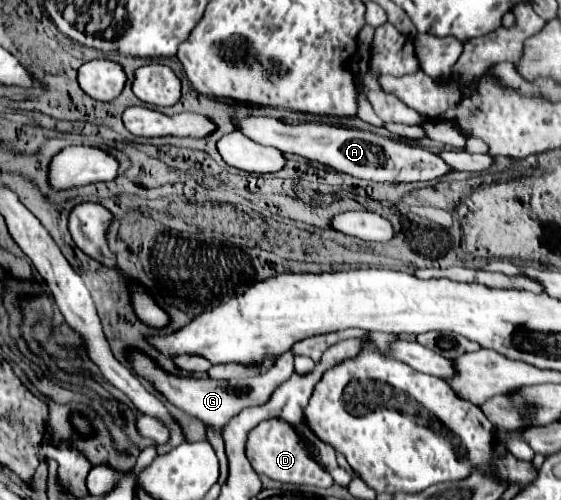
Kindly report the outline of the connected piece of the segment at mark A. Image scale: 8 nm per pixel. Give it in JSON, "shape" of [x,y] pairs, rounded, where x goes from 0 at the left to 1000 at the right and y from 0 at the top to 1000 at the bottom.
{"shape":[[[439,234],[421,242],[428,266],[446,274],[463,290],[481,290],[503,298],[503,306],[524,306],[545,314],[553,322],[567,322],[585,330],[606,346],[620,346],[638,358],[674,362],[674,366],[752,366],[752,362],[781,362],[802,342],[809,342],[795,322],[781,310],[720,282],[699,282],[677,274],[660,262],[617,258],[585,246],[538,246],[538,250],[510,250],[485,234]]]}

